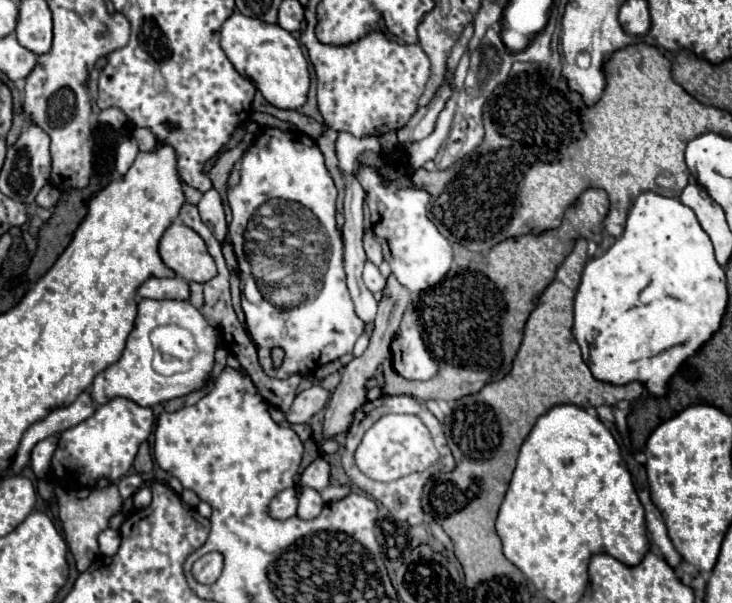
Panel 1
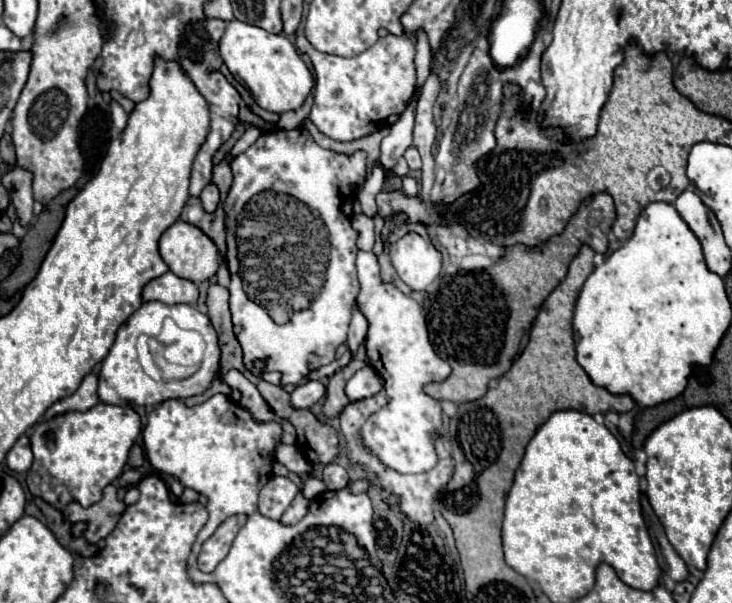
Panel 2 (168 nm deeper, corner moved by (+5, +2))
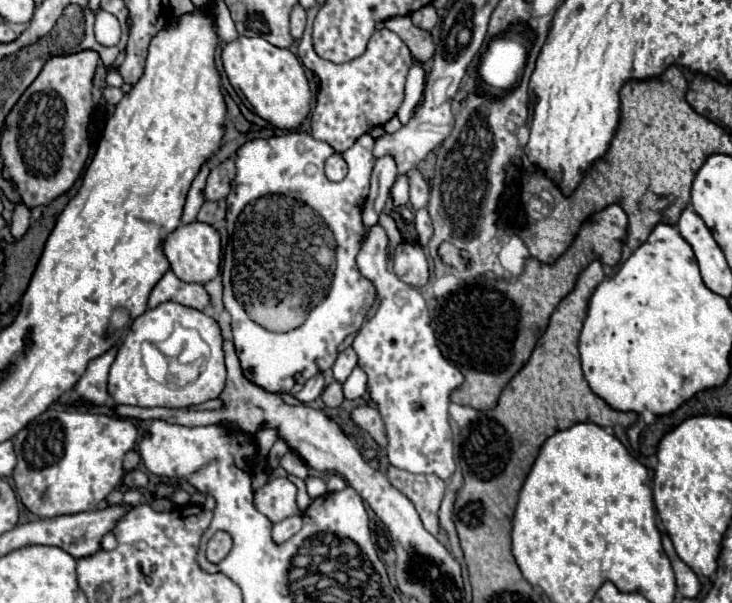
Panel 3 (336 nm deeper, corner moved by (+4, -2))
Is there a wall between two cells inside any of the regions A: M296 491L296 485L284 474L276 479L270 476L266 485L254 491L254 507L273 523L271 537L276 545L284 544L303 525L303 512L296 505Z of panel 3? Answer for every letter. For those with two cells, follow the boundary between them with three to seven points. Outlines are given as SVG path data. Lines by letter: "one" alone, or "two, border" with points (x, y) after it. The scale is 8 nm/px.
A: two, border (301, 515), (295, 513), (273, 524)

